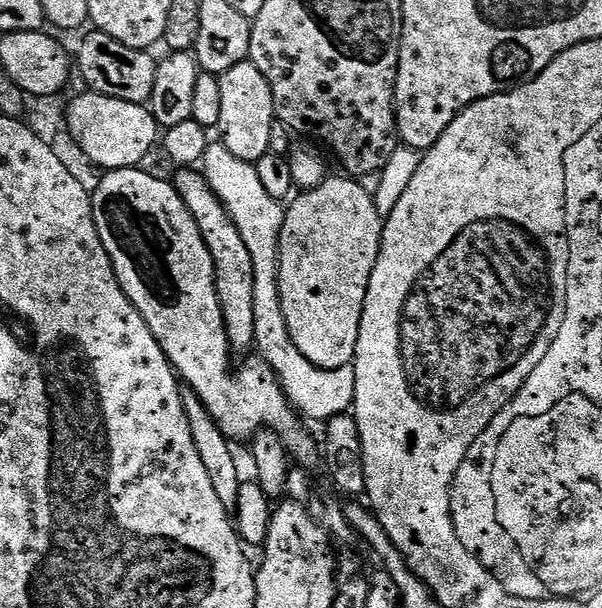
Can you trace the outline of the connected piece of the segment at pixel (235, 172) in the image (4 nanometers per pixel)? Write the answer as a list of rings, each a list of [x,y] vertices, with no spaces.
[[[215,140],[208,145],[205,156],[201,163],[201,173],[206,178],[209,188],[213,188],[215,194],[225,204],[233,224],[237,224],[237,232],[241,232],[241,240],[249,247],[249,256],[253,259],[253,324],[255,325],[255,350],[264,362],[269,363],[276,375],[279,383],[283,386],[287,398],[290,399],[292,407],[304,419],[312,418],[319,424],[325,424],[333,416],[346,414],[354,407],[355,389],[357,388],[357,376],[354,365],[342,366],[326,370],[317,368],[293,344],[289,336],[289,328],[285,324],[285,316],[281,312],[281,300],[279,299],[279,237],[283,227],[283,215],[285,213],[284,203],[273,200],[269,192],[265,192],[265,187],[261,185],[261,176],[257,176],[257,168],[254,164],[245,160],[237,160],[229,148],[225,148],[222,141]]]

